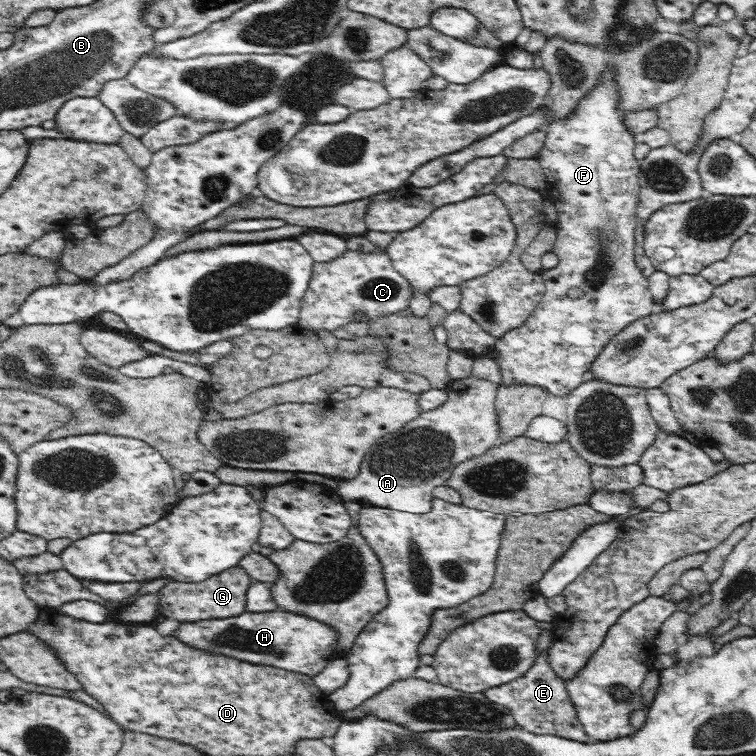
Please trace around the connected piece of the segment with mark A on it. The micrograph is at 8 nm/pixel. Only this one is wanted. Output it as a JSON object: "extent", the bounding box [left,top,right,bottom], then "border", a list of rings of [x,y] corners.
{"extent":[337,378,502,514],"border":[[[468,378],[452,381],[446,388],[448,399],[435,409],[424,410],[421,415],[392,434],[385,434],[365,454],[359,473],[347,480],[337,480],[337,492],[345,501],[369,502],[371,506],[408,513],[424,514],[431,510],[435,498],[433,490],[447,485],[452,470],[461,462],[476,458],[487,450],[502,444],[495,409],[495,398],[499,385],[487,379]]]}

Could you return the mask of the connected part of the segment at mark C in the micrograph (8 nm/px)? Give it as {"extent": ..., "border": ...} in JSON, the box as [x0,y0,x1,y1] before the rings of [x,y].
{"extent":[297,249,412,332],"border":[[[348,249],[332,262],[313,262],[297,324],[314,332],[334,331],[346,323],[354,324],[353,316],[358,311],[366,313],[369,319],[399,313],[409,306],[410,298],[412,289],[408,281],[394,270],[391,258],[384,249],[370,254]]]}

